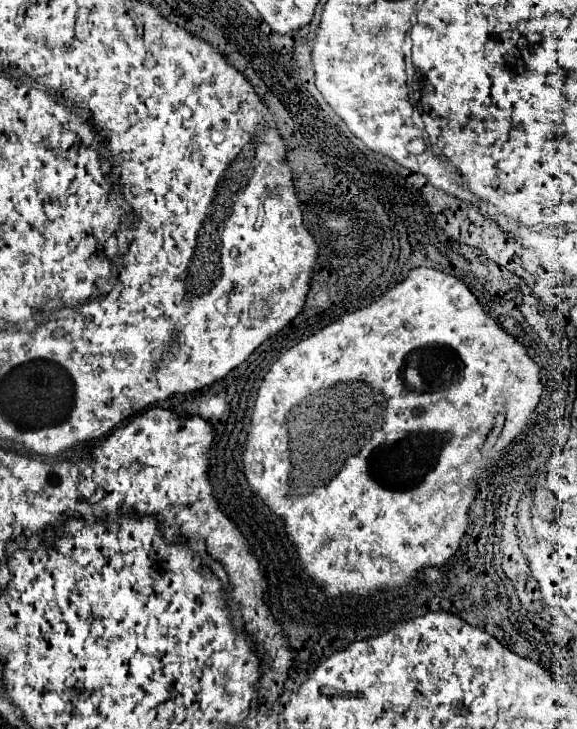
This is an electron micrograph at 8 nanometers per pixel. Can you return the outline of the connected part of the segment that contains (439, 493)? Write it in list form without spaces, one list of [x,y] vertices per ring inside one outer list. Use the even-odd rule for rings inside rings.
[[[413,269],[399,285],[387,289],[371,305],[355,313],[347,313],[339,321],[299,341],[273,363],[257,391],[255,407],[251,413],[251,429],[241,453],[245,479],[255,497],[259,497],[271,509],[271,513],[283,521],[285,535],[297,553],[299,565],[327,599],[343,595],[367,599],[377,591],[407,587],[419,577],[423,569],[441,567],[459,551],[459,545],[469,527],[469,507],[475,501],[477,483],[481,481],[487,467],[499,459],[503,449],[519,433],[523,433],[535,407],[539,405],[543,393],[539,371],[541,367],[527,355],[525,345],[505,333],[495,323],[495,319],[483,311],[475,295],[465,287],[461,279],[455,279],[437,269]],[[359,567],[369,567],[369,571],[365,571],[365,575],[357,575]]]

